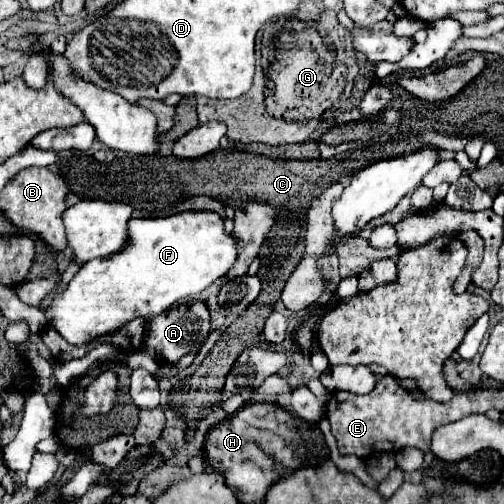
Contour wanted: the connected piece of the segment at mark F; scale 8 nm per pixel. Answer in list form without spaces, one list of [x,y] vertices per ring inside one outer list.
[[[185,211],[185,213],[177,213],[177,215],[171,215],[171,217],[159,217],[159,219],[133,219],[129,221],[129,237],[131,237],[131,243],[117,255],[111,255],[107,259],[93,259],[93,261],[87,261],[79,273],[69,281],[67,289],[56,297],[49,309],[45,311],[45,317],[47,317],[47,325],[55,327],[55,331],[71,345],[87,345],[91,341],[97,341],[99,337],[105,337],[105,335],[111,335],[111,333],[117,333],[121,327],[125,327],[129,321],[137,319],[137,317],[143,317],[143,319],[151,319],[155,315],[161,315],[163,311],[167,311],[171,305],[175,305],[177,301],[181,301],[183,297],[189,297],[189,295],[199,295],[201,291],[205,291],[209,285],[213,285],[219,277],[223,277],[235,263],[237,259],[237,245],[235,245],[235,239],[231,235],[225,235],[223,231],[223,219],[217,215],[217,213],[211,213],[211,211]]]

